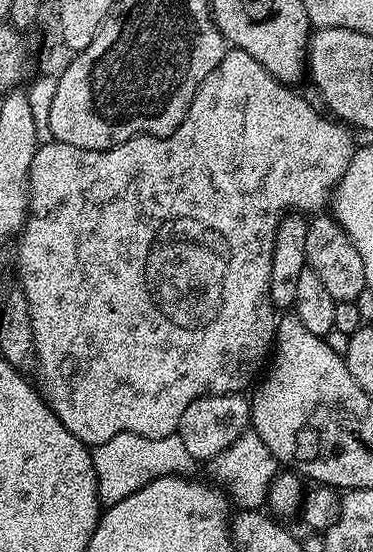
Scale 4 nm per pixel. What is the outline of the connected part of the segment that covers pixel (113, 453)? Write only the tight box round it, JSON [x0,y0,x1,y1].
[92,434,195,507]

